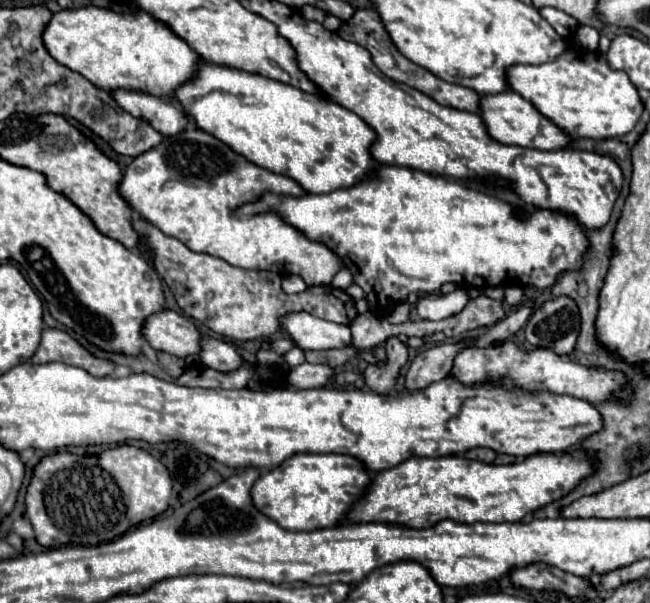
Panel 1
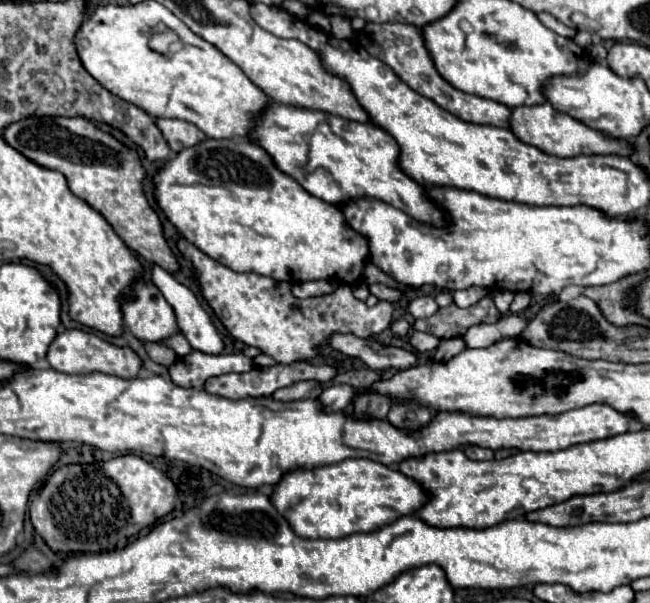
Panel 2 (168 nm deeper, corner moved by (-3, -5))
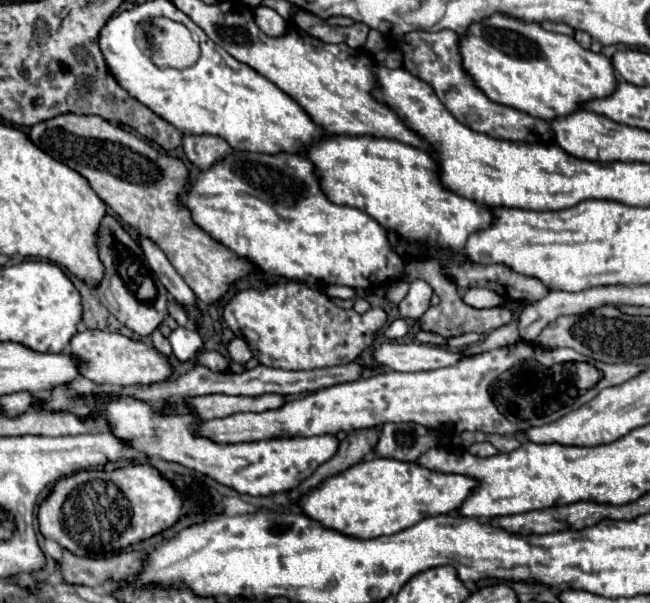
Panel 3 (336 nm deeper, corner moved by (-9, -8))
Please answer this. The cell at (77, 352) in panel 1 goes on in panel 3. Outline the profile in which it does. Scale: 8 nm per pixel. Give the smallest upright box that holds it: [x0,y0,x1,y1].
[70,330,172,386]

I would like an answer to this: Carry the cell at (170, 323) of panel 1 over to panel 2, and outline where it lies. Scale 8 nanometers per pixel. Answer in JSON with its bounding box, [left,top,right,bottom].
[122,275,180,343]

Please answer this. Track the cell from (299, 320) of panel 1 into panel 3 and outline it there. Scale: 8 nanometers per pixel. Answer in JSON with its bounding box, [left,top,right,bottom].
[374,342,464,372]

